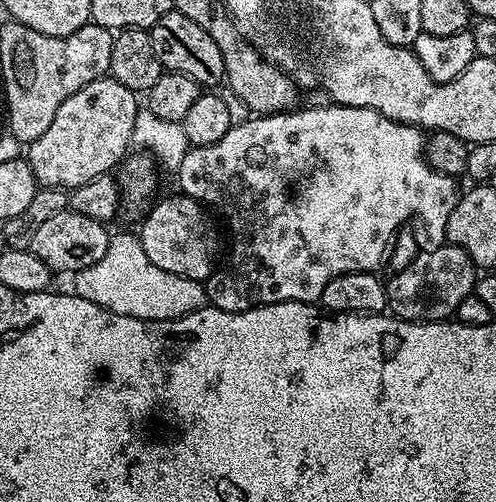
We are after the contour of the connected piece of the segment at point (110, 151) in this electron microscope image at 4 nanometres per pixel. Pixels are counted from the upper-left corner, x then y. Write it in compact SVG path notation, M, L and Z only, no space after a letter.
M110 76L93 80L93 84L85 84L81 92L73 92L73 96L57 108L53 124L49 124L49 128L45 128L45 132L41 132L41 136L26 147L25 157L33 168L36 183L40 187L56 186L70 192L93 180L93 176L112 173L132 149L133 120L137 120L137 112L141 108L140 99L138 102L135 98L138 98L136 91L125 88L125 84Z

